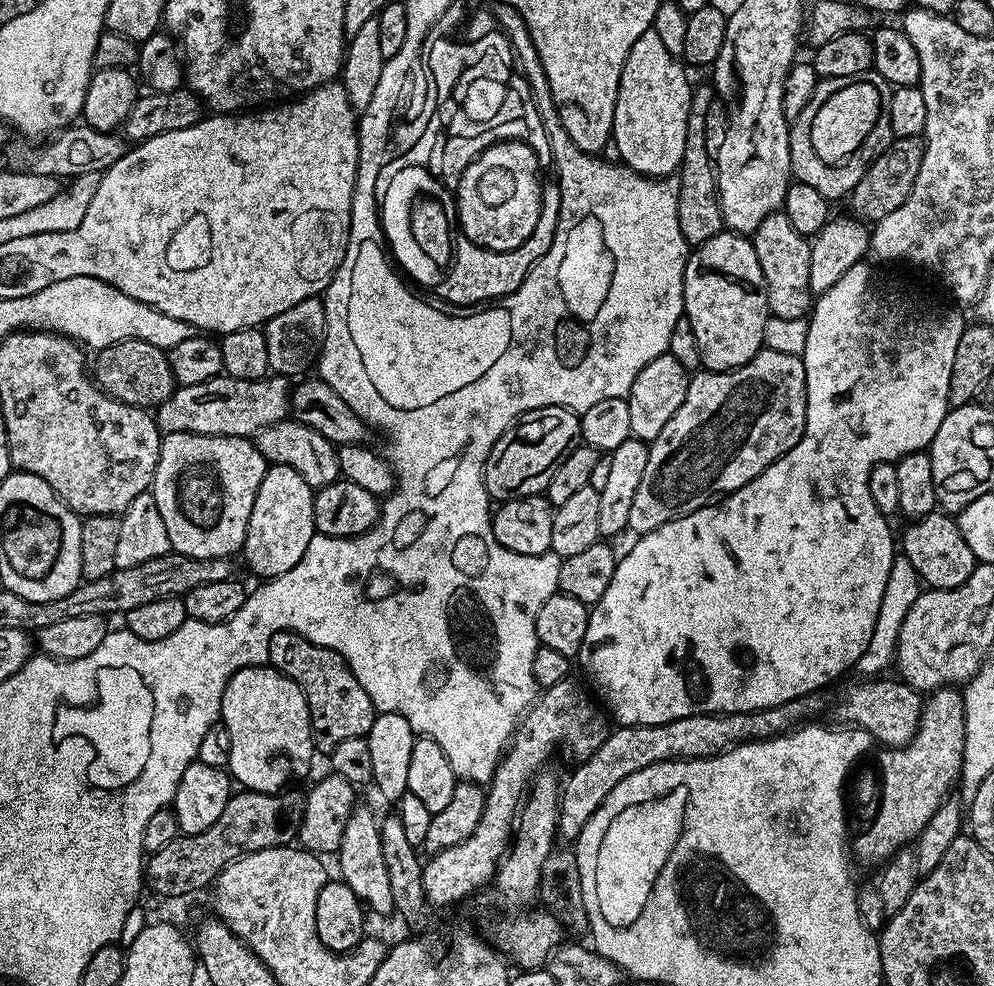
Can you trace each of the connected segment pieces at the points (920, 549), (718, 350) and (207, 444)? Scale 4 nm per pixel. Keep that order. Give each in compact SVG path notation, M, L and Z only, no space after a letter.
M937 510L921 520L911 521L904 532L902 555L910 558L910 566L919 574L928 588L957 588L974 574L978 563L974 550L966 546L959 523L951 515Z
M725 230L691 249L684 263L684 316L694 326L700 363L710 372L731 372L750 362L765 347L764 327L770 321L768 287L758 264L758 254L747 235Z
M169 432L161 439L150 491L166 522L172 552L190 558L232 558L243 549L250 510L266 461L251 439Z

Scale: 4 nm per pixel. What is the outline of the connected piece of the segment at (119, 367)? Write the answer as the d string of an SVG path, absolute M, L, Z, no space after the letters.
M120 340L99 349L95 353L96 361L91 361L90 375L97 388L118 402L128 404L132 408L155 410L159 408L178 385L170 370L168 353L158 346L150 346L150 342L141 340Z

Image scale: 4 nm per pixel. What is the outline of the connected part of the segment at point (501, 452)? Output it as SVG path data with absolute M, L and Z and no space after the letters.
M546 406L545 408L535 408L532 412L524 413L523 417L516 421L512 427L504 431L504 435L494 442L490 454L484 463L484 485L489 497L493 501L503 502L522 498L523 496L539 496L547 493L550 478L554 478L554 470L570 458L570 454L575 448L580 447L580 417L571 408L562 406Z

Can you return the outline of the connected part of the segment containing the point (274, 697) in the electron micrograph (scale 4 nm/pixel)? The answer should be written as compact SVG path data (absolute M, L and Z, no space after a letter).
M271 666L243 668L228 679L220 720L230 734L228 768L237 785L254 792L278 792L291 776L304 776L312 764L312 727L306 698L290 677Z

